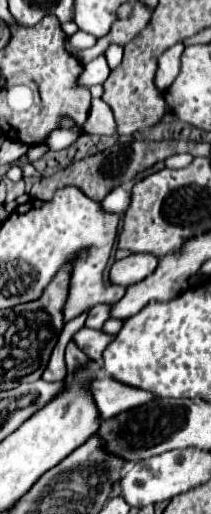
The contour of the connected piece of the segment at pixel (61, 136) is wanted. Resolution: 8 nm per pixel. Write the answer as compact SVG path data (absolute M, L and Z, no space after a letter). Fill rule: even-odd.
M52 130L46 138L46 142L42 142L42 144L52 150L62 150L62 148L68 148L76 138L78 138L78 134L74 134L70 130Z

